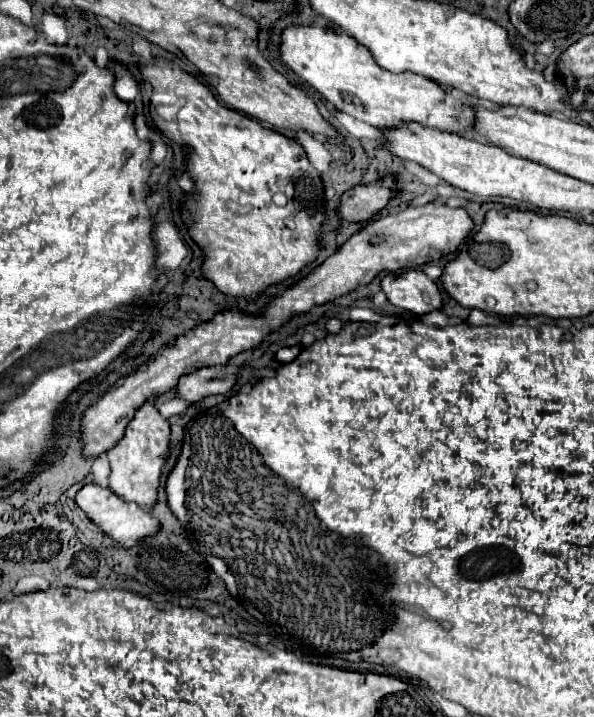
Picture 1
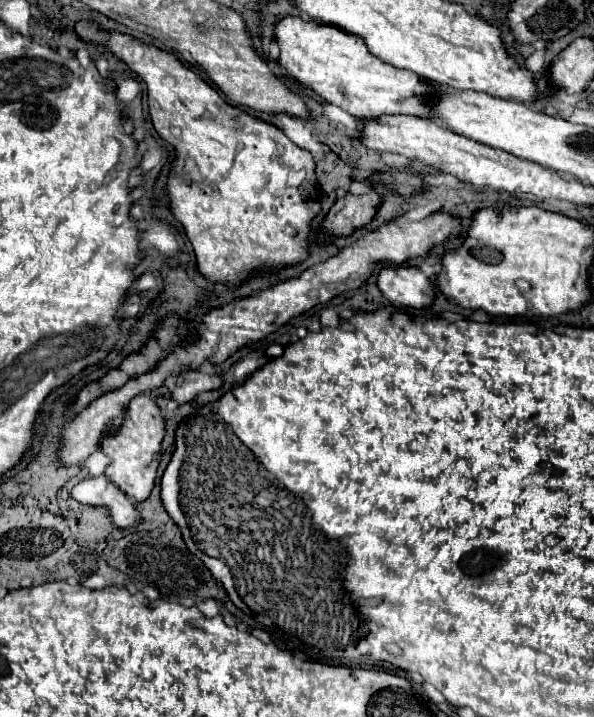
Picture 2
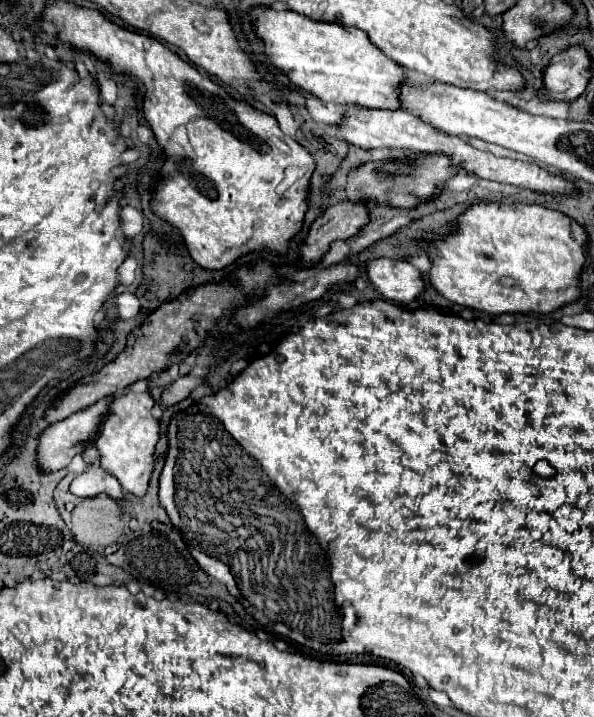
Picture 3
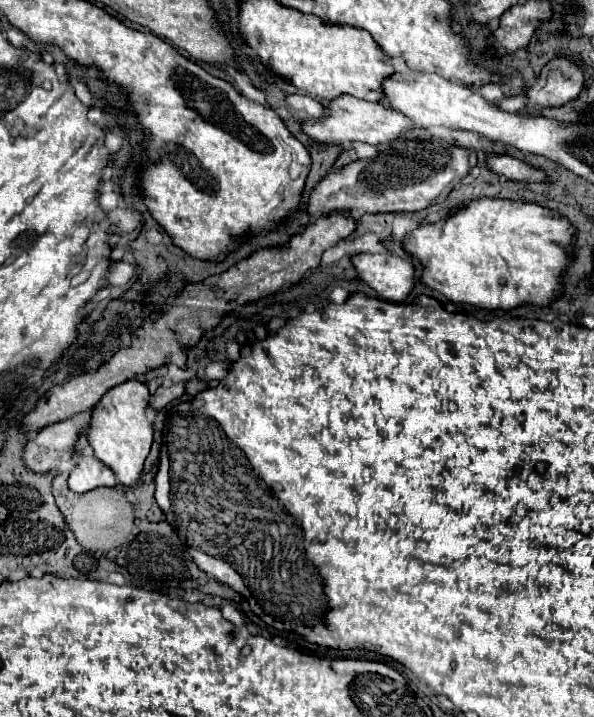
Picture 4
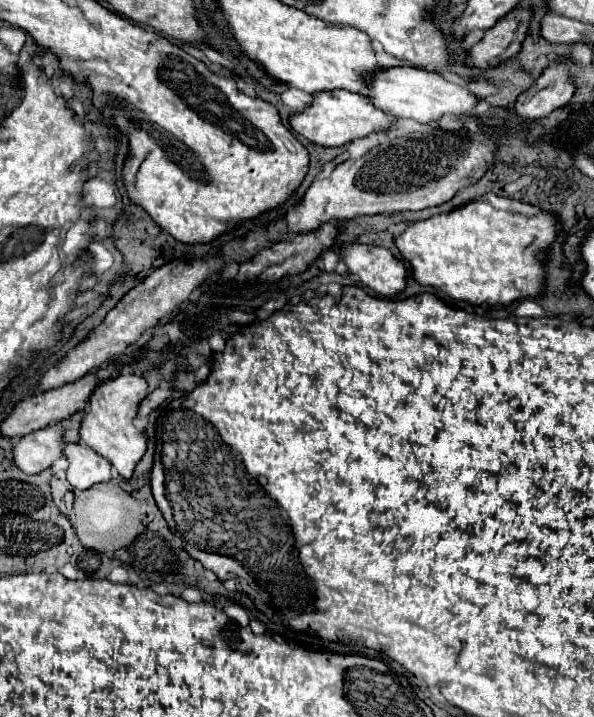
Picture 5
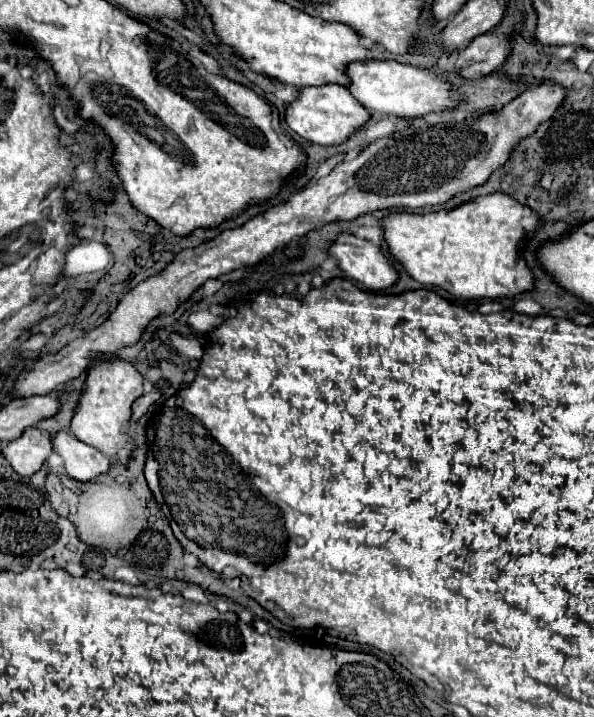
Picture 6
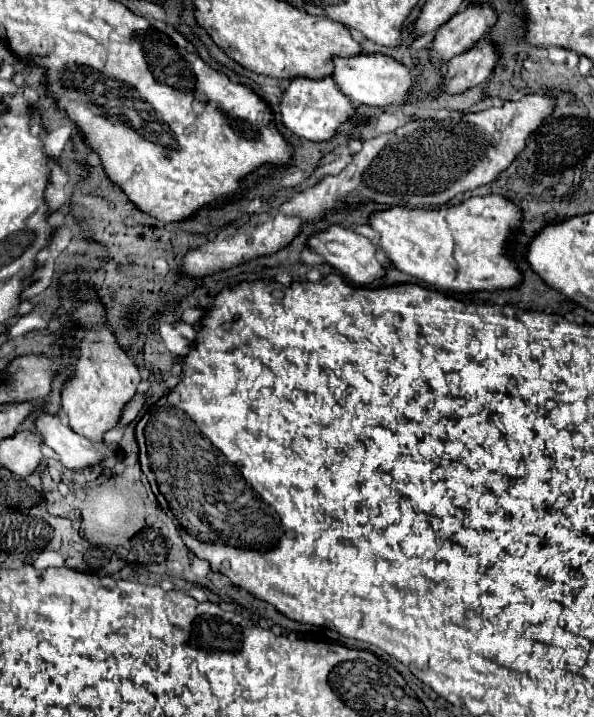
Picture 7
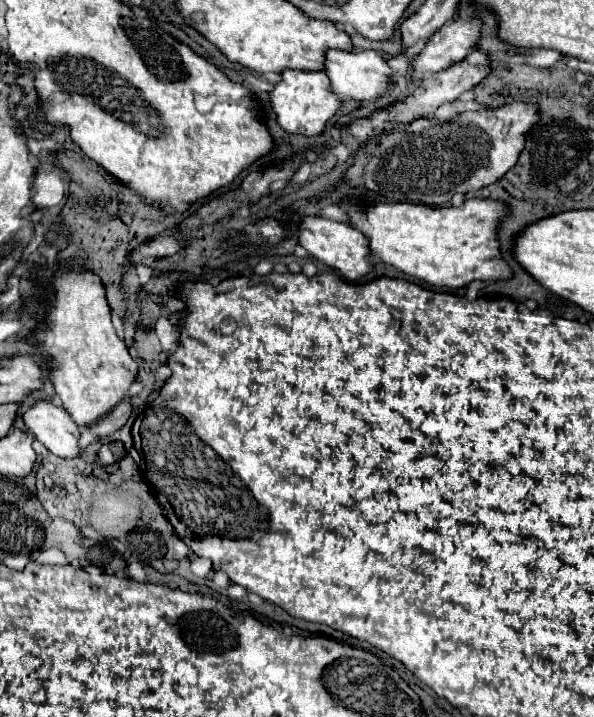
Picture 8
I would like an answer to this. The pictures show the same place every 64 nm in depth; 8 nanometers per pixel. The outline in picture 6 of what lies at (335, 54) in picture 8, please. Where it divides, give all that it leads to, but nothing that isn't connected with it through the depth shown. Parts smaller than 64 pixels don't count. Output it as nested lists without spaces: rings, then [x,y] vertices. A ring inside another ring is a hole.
[[[396,60],[352,62],[346,68],[346,76],[350,80],[348,90],[364,104],[364,108],[370,108],[370,112],[378,112],[378,114],[416,118],[416,116],[424,116],[432,110],[452,108],[460,102],[460,96],[452,94],[450,86],[444,80],[434,78],[432,74],[418,70],[414,66],[400,64]]]

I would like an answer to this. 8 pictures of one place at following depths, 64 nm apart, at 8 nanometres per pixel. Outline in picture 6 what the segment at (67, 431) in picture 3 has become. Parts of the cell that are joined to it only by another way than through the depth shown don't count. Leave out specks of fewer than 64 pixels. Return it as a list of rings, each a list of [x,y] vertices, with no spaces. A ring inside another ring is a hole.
[[[36,428],[24,430],[18,440],[2,446],[4,460],[14,468],[14,472],[18,472],[18,476],[32,476],[38,472],[50,452],[50,434]]]

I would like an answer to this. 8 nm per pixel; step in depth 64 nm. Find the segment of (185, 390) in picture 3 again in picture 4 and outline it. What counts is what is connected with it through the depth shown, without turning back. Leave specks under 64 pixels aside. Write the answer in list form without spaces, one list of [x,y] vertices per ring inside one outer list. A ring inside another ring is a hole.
[[[180,382],[180,384],[172,384],[172,386],[160,386],[160,388],[152,394],[152,402],[150,402],[150,406],[152,406],[154,410],[160,410],[160,408],[164,408],[170,400],[178,398],[182,392],[184,392],[184,382]]]

